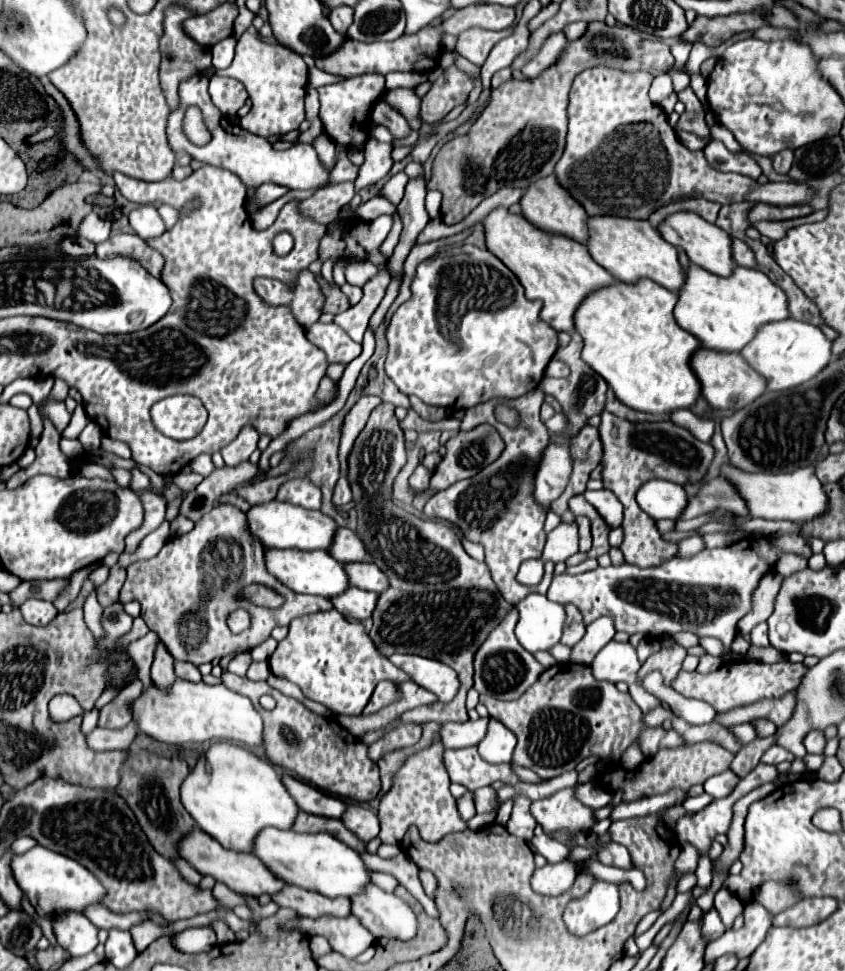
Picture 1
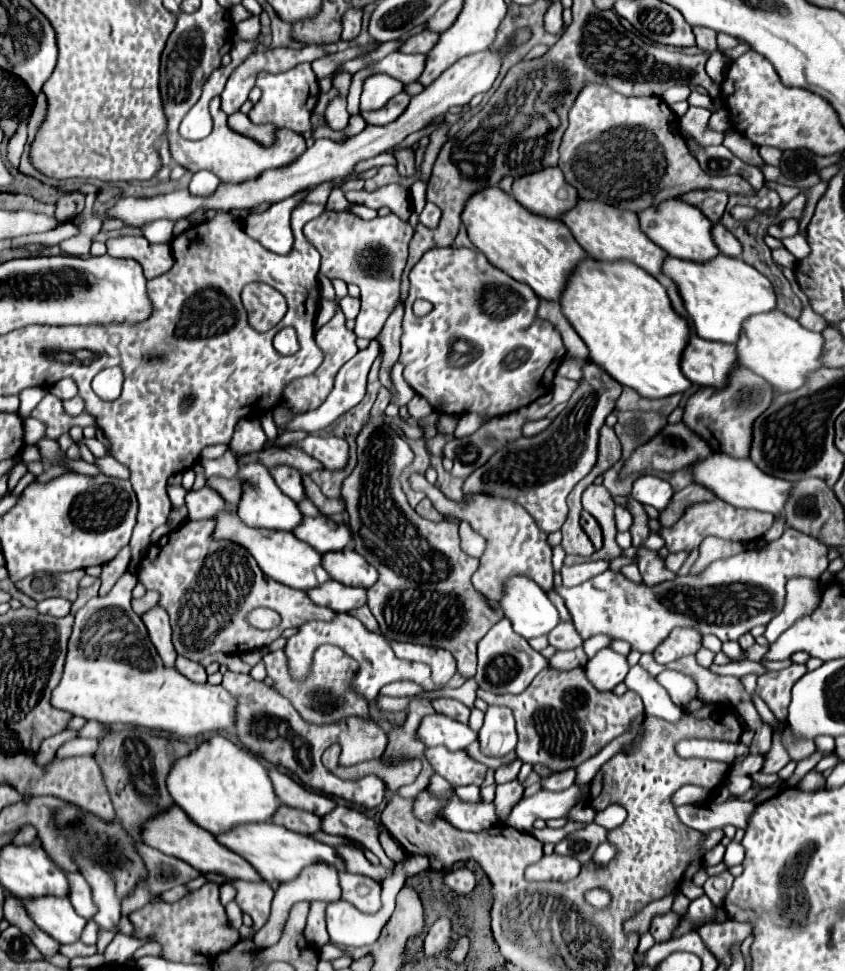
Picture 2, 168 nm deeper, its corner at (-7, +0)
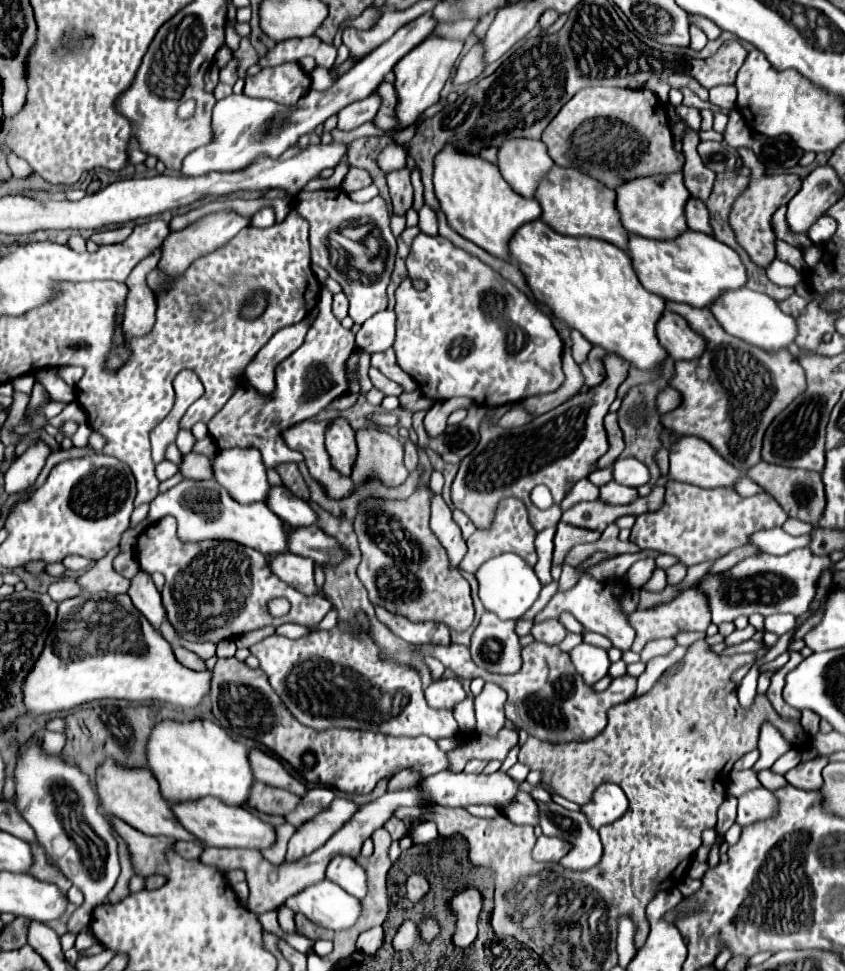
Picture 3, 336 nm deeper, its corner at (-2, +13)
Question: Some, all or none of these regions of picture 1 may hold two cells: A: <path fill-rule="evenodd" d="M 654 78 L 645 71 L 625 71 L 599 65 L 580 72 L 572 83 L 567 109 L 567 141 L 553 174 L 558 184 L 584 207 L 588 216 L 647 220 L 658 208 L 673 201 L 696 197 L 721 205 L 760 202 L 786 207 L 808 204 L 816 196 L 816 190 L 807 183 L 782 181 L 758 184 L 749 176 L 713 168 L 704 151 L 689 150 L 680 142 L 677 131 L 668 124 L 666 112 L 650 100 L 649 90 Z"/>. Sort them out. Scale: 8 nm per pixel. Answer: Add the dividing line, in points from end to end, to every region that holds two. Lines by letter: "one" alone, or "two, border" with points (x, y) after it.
A: one

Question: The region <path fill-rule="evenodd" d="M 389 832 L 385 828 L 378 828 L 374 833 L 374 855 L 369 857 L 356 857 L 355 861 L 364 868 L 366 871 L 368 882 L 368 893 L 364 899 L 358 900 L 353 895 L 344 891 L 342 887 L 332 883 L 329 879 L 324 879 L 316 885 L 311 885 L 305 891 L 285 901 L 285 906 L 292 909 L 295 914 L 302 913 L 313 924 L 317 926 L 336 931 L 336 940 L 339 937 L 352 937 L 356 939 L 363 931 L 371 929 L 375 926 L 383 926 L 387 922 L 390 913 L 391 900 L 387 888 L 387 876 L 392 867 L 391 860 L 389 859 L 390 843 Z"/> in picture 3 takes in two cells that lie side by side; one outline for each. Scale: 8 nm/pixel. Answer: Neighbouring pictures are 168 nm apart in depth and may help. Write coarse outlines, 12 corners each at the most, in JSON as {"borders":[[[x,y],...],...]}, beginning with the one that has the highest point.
{"borders":[[[389,832],[374,833],[374,855],[356,857],[366,871],[363,914],[339,937],[356,939],[383,926],[390,913]],[[329,879],[285,906],[333,931],[351,929],[361,900]]]}

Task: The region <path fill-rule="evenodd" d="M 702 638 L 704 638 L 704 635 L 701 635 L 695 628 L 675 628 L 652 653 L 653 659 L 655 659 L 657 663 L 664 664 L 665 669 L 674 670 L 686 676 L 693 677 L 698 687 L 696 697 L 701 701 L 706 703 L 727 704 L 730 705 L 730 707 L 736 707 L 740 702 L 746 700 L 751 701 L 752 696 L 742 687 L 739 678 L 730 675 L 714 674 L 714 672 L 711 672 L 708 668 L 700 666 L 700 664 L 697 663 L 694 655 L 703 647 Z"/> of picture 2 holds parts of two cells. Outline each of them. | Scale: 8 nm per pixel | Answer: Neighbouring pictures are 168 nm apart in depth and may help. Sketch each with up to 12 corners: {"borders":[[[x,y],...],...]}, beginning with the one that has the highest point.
{"borders":[[[678,627],[652,653],[673,663],[703,647],[700,632]],[[694,655],[664,667],[693,677],[696,697],[736,707],[752,700],[739,678],[714,674]]]}

